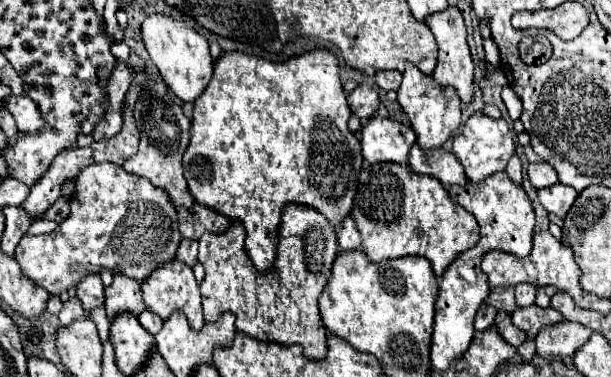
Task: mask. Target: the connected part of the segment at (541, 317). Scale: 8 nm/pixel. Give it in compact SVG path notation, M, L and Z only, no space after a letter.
M530 305L530 309L516 309L512 313L512 321L514 321L516 327L520 327L528 335L536 337L536 333L538 333L540 327L560 323L562 321L562 315L556 309L552 309L552 307L538 309L538 305Z

